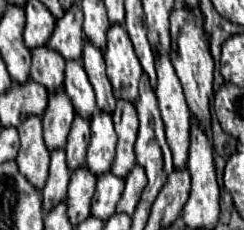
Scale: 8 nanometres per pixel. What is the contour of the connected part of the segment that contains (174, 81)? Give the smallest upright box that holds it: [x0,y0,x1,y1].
[156,55,190,169]

